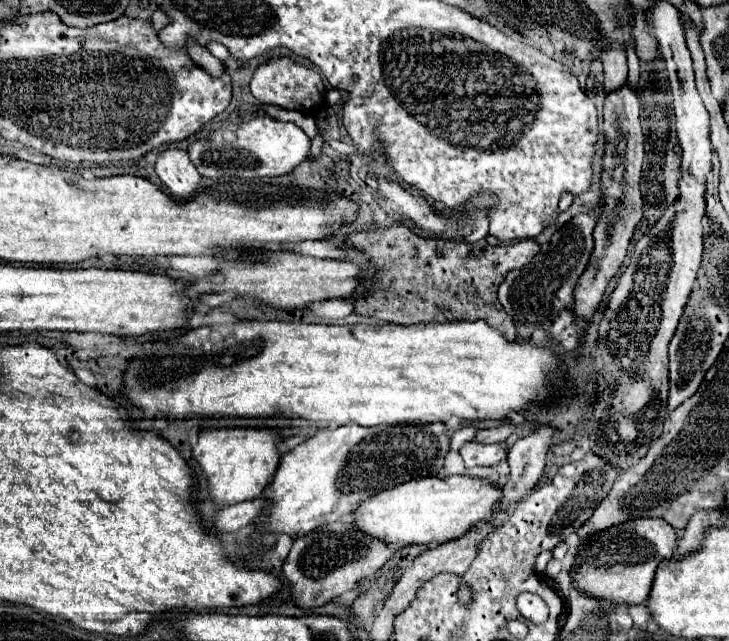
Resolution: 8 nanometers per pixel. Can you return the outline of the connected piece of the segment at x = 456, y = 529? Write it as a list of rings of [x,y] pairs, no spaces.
[[[427,476],[407,484],[393,486],[377,496],[365,500],[351,516],[353,524],[375,538],[391,542],[393,546],[449,542],[465,536],[479,522],[489,522],[495,506],[503,500],[499,486],[491,480],[471,476]]]

